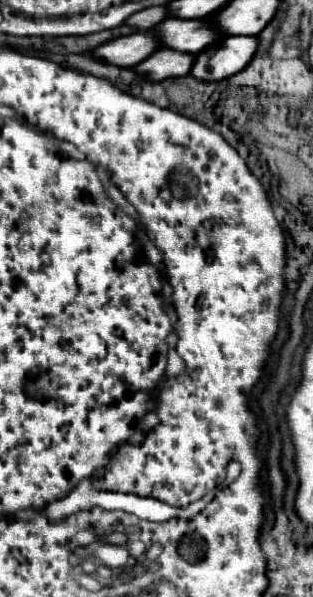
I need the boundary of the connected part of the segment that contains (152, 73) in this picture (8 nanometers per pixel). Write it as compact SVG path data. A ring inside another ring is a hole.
M158 49L148 57L148 61L142 61L134 71L150 81L164 81L170 77L184 77L190 73L192 65L196 61L196 55L192 53L180 53L174 49Z

